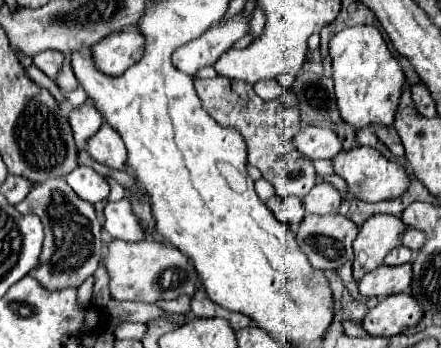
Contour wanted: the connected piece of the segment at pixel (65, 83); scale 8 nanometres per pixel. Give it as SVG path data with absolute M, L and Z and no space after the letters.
M69 59L65 61L65 65L63 65L63 71L61 71L61 73L59 73L59 77L57 77L57 85L61 87L61 91L63 91L63 93L75 91L75 89L79 87L79 83L77 83L75 75L71 73L71 65L69 65Z

